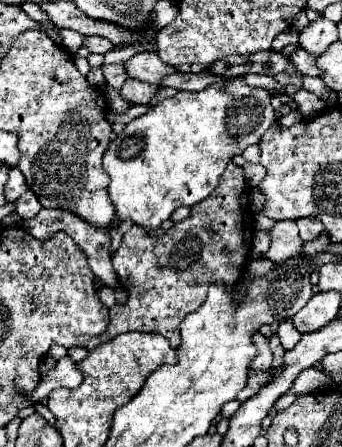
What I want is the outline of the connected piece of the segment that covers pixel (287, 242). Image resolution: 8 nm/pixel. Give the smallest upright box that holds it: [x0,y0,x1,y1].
[268,220,302,264]

